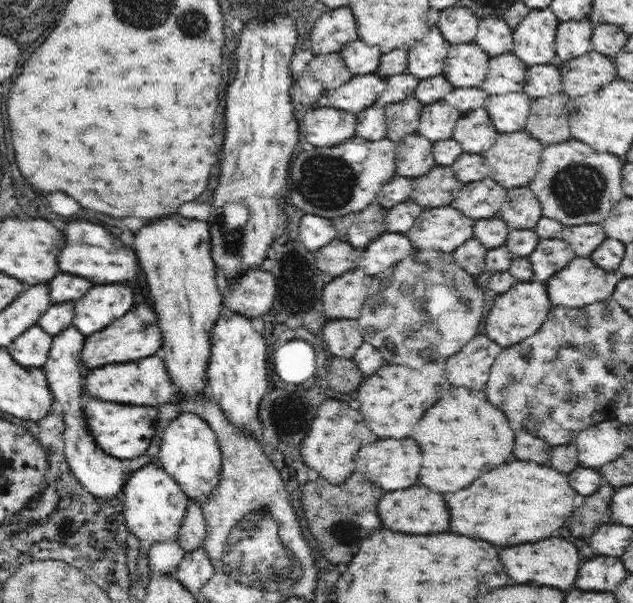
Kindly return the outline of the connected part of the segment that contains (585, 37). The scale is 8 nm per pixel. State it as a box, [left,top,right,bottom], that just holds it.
[555,18,594,63]

